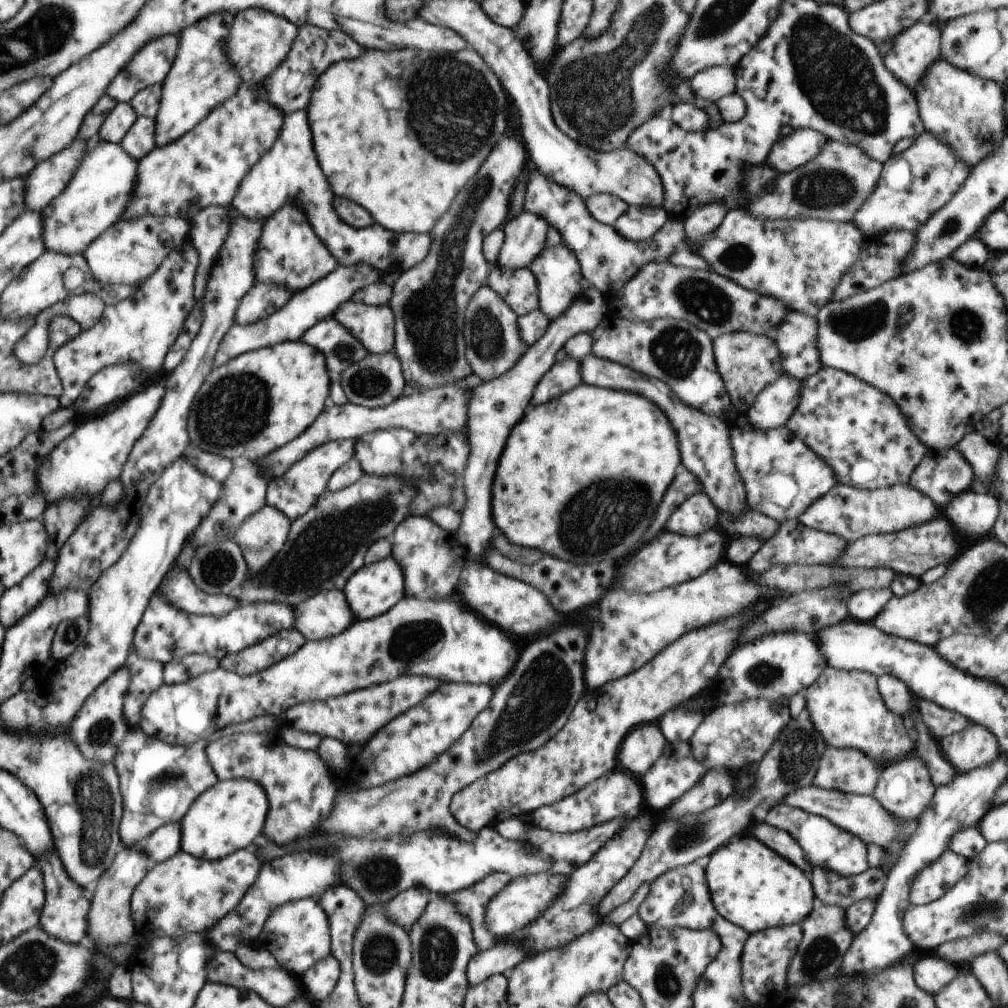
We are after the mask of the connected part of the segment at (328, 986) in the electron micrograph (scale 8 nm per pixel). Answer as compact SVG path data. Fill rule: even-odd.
M331 954L319 960L301 977L303 991L318 1002L326 1001L333 993L339 981L341 966Z

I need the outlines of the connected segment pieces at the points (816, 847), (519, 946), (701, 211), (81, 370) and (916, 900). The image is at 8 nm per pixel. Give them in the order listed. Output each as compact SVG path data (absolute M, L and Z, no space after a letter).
M784 803L781 807L772 809L765 822L774 828L780 828L794 838L802 847L811 868L820 865L846 878L859 875L869 868L867 844L852 833L841 830L838 825L832 824L823 816Z
M500 943L491 949L479 950L467 966L469 986L476 986L492 975L509 973L528 956L529 948L523 943Z
M718 202L700 205L690 216L687 216L685 233L687 234L687 245L689 250L698 247L700 242L713 233L722 224L727 208Z
M186 244L186 248L178 248L178 252L174 252L174 256L166 260L166 264L162 264L162 272L158 272L158 276L150 275L150 280L146 279L146 284L139 283L136 294L130 295L128 299L121 300L118 304L105 305L102 316L90 330L82 330L76 339L62 346L55 355L57 372L64 382L64 392L58 397L61 406L71 407L98 371L104 371L106 367L118 363L136 363L145 375L150 377L150 381L164 374L162 364L165 364L166 355L183 333L184 324L188 321L186 316L190 316L196 302L194 293L196 292L196 274L199 269L200 257L197 248L193 244Z
M946 849L933 863L915 876L910 903L923 905L944 896L968 872L969 859Z

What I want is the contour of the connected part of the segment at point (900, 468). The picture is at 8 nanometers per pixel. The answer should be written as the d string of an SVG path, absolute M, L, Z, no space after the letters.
M823 366L816 374L801 380L798 406L785 427L830 465L838 483L850 484L862 490L874 490L909 484L911 474L928 450L902 414L890 396L872 388L866 381L858 380L843 370Z

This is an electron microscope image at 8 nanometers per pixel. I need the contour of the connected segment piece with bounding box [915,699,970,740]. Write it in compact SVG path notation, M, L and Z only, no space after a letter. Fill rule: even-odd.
M917 700L916 708L921 715L922 724L935 739L941 740L945 736L959 733L970 721L959 712L951 711L932 701Z

